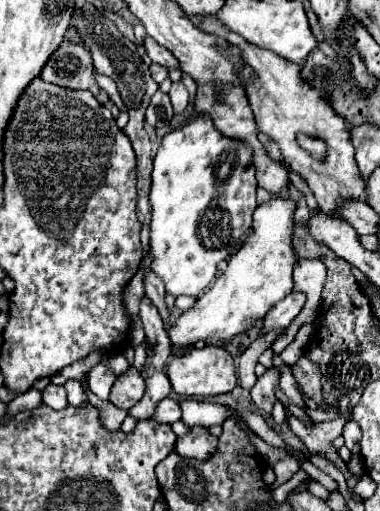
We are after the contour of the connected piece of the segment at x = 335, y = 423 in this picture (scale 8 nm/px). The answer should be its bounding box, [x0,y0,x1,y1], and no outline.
[287,412,359,488]

